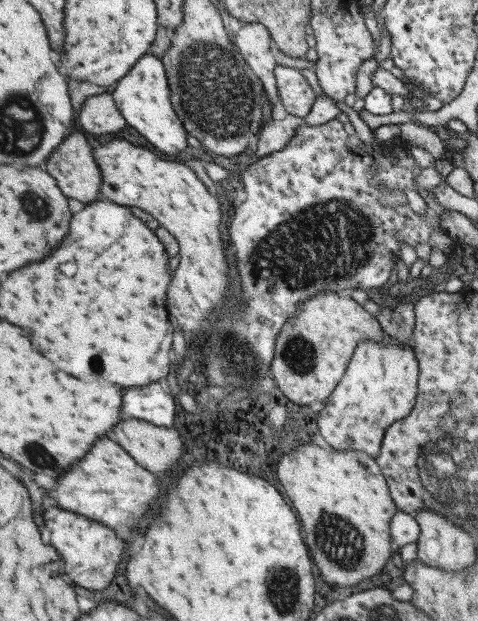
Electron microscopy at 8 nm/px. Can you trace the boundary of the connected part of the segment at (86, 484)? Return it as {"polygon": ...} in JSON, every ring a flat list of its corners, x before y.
{"polygon":[[99,439,89,453,56,479,55,488,48,490,48,497,56,499,58,507,89,519,100,521,114,529,119,523,137,527,147,519,151,503,161,497,161,485,148,469,141,467,114,439]]}

